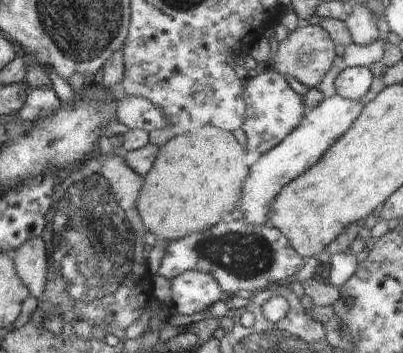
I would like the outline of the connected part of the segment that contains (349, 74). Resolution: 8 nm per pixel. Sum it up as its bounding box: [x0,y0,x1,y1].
[335,66,373,100]

